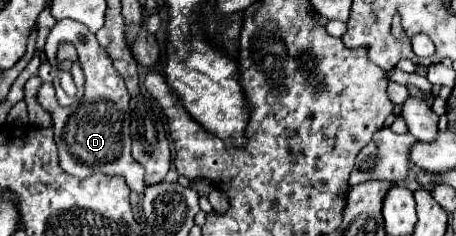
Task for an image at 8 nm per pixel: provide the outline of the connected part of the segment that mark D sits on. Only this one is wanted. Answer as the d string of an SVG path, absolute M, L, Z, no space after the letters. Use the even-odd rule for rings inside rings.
M74 20L56 22L44 47L47 59L55 59L53 52L57 51L62 41L72 42L76 46L86 82L84 96L80 98L80 102L74 102L72 106L58 106L52 84L42 84L38 92L38 102L46 112L50 112L54 122L54 140L58 146L60 168L64 168L64 172L76 178L88 178L94 172L106 176L122 176L126 178L130 190L142 194L146 188L144 170L142 164L134 162L130 154L130 94L126 90L124 78L114 70L106 50L96 42L96 36L86 26L80 26Z

